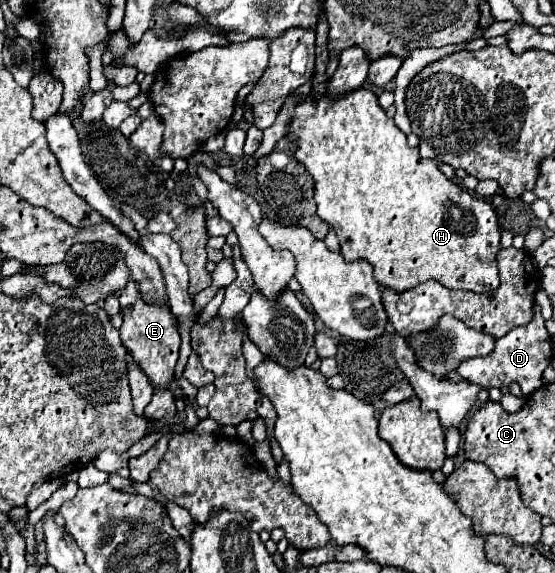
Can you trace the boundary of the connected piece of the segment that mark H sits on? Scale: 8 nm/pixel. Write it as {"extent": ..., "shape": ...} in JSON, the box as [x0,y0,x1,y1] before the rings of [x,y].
{"extent":[287,87,501,291],"shape":[[[361,87],[355,91],[349,91],[345,95],[339,97],[329,97],[329,93],[325,93],[323,97],[315,99],[313,93],[305,95],[299,99],[299,103],[293,109],[293,117],[287,125],[287,139],[291,143],[297,145],[295,149],[295,159],[299,163],[305,165],[307,173],[313,177],[313,185],[315,185],[315,203],[317,203],[317,215],[331,225],[331,229],[337,233],[339,243],[341,243],[341,253],[347,261],[355,261],[355,259],[365,259],[375,267],[375,279],[377,283],[391,287],[393,291],[407,291],[423,281],[435,279],[441,285],[449,287],[449,289],[467,289],[467,291],[493,291],[499,287],[499,275],[497,275],[497,261],[495,261],[495,253],[501,249],[499,239],[501,239],[501,229],[497,223],[497,213],[491,207],[491,203],[487,199],[477,199],[473,197],[469,191],[465,191],[463,187],[459,187],[457,183],[453,183],[451,179],[447,179],[435,161],[431,159],[423,159],[419,155],[417,147],[409,147],[407,145],[407,135],[385,115],[385,111],[379,107],[377,103],[377,95],[369,89],[369,87]]]}

